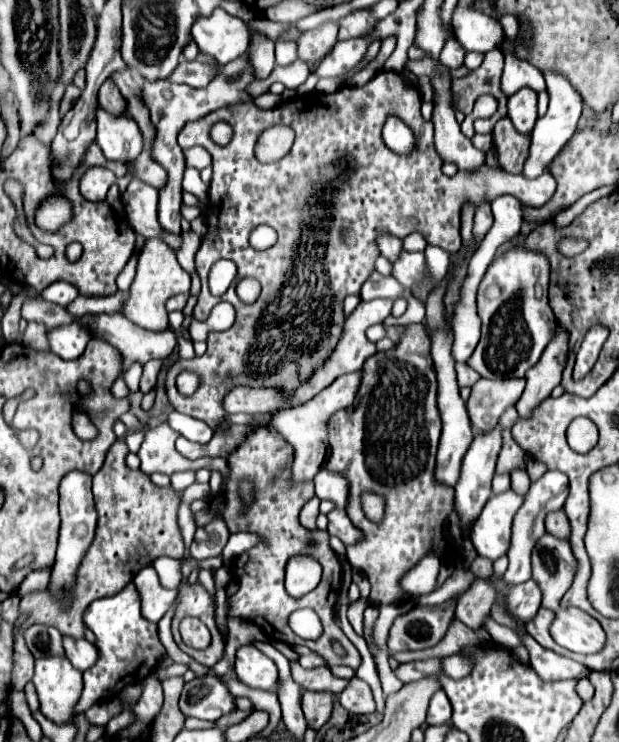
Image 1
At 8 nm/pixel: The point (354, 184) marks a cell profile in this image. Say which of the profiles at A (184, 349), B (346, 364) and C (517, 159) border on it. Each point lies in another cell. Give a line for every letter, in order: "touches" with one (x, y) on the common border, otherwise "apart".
A: touches (187, 359)
B: touches (326, 362)
C: touches (510, 172)

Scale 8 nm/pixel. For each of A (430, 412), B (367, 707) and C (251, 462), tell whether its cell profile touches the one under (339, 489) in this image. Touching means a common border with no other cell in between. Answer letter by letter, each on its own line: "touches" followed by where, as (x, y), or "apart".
A: touches (348, 482)
B: apart
C: touches (313, 487)

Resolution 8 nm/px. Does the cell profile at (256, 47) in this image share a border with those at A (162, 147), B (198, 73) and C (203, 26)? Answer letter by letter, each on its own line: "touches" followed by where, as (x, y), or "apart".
A: touches (252, 64)
B: apart
C: touches (249, 41)

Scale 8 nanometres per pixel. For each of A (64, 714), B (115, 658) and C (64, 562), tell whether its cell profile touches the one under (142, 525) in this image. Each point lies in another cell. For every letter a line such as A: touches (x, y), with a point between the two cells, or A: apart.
A: touches (33, 669)
B: touches (97, 599)
C: touches (95, 528)

